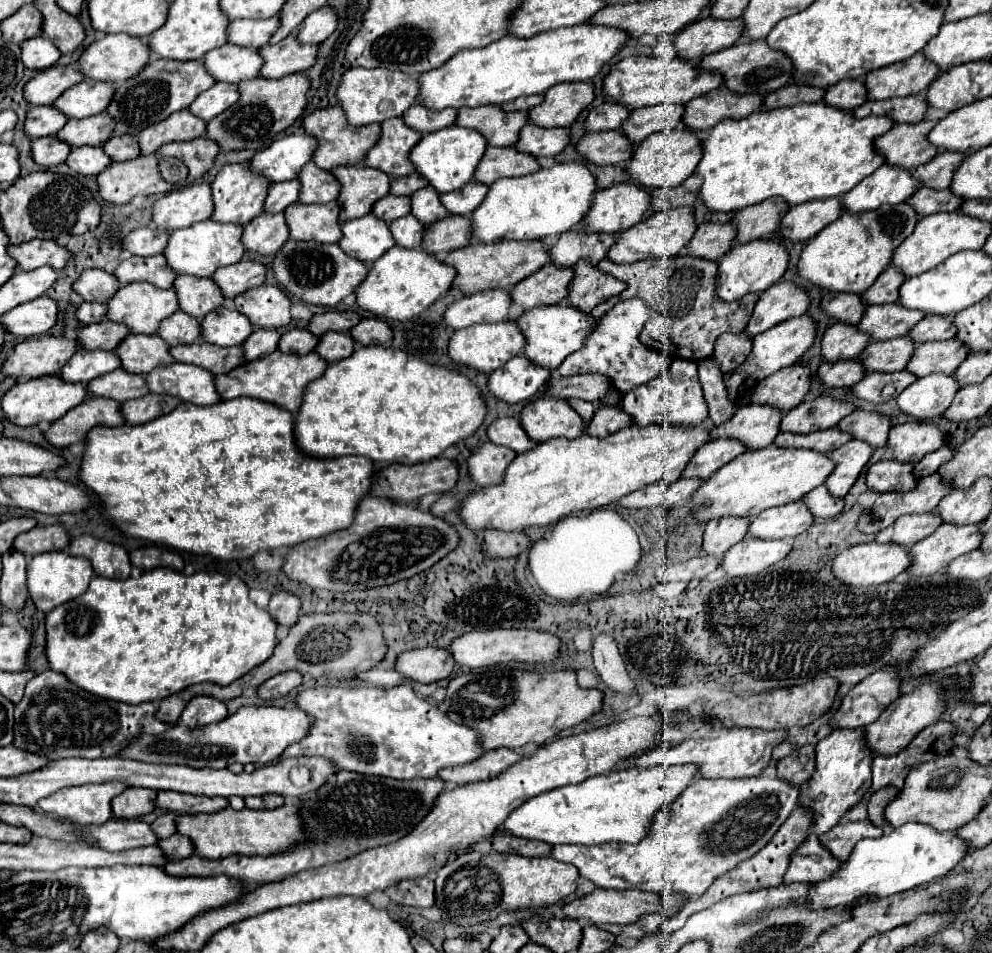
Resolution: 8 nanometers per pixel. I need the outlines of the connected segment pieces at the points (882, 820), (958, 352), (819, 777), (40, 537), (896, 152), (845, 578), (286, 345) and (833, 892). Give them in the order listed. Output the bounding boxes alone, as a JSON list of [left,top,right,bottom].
[[868,787,898,827],[906,341,968,377],[798,729,874,833],[12,525,70,555],[874,121,936,169],[832,543,910,587],[278,329,318,355],[810,823,970,909]]

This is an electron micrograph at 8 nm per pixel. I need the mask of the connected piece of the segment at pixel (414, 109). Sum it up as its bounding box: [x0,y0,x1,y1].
[402,103,456,135]

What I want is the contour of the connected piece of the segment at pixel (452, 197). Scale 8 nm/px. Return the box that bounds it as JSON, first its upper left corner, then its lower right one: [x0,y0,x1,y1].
[440,181,488,217]

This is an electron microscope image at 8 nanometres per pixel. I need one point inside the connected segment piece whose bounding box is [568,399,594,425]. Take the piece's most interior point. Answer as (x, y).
(583, 408)

